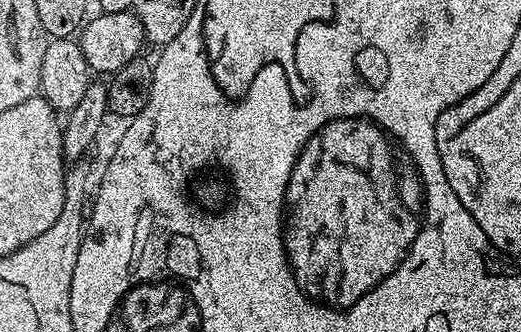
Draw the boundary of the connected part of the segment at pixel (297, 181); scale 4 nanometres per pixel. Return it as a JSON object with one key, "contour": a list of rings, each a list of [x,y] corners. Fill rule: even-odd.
{"contour":[[[361,120],[356,123],[357,138],[349,134],[346,138],[341,138],[337,142],[337,151],[333,150],[313,150],[306,148],[301,151],[297,162],[293,165],[293,171],[289,179],[293,186],[289,186],[289,254],[293,254],[293,266],[297,266],[297,278],[301,278],[301,287],[309,290],[309,294],[318,294],[323,300],[328,302],[353,302],[353,298],[361,298],[367,292],[371,292],[399,264],[404,260],[405,255],[409,253],[411,244],[415,236],[421,230],[421,219],[423,217],[423,187],[421,184],[421,175],[418,174],[416,166],[409,161],[409,155],[404,150],[398,148],[393,139],[376,124],[370,124],[368,121]],[[349,154],[357,158],[357,166],[345,167],[349,162]],[[381,182],[381,206],[373,206],[377,202],[377,185]]]}

